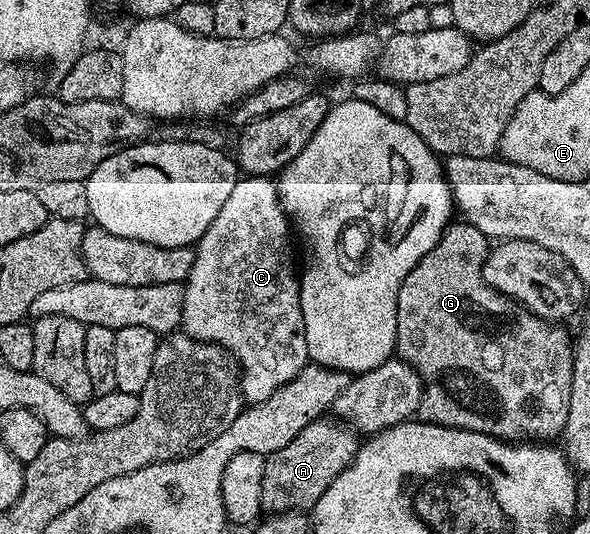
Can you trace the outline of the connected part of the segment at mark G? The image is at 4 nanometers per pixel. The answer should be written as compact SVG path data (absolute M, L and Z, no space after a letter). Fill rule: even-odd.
M456 220L444 231L443 236L418 260L416 267L409 272L406 280L402 280L402 288L398 288L398 308L396 309L396 348L395 353L409 362L420 374L424 382L424 395L420 397L419 417L425 422L433 422L435 426L453 426L459 430L482 432L491 438L501 438L504 442L513 444L544 444L549 440L556 440L564 433L568 405L570 404L570 388L572 387L572 359L574 357L573 339L568 339L568 334L560 324L546 322L542 318L524 316L517 326L504 326L497 334L484 334L484 260L486 257L486 239L478 228L468 222Z

